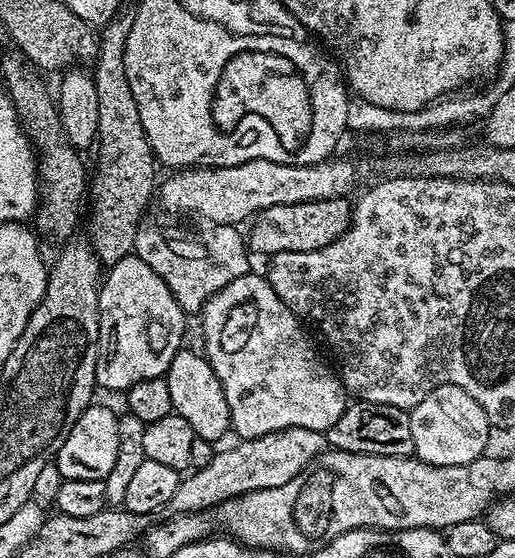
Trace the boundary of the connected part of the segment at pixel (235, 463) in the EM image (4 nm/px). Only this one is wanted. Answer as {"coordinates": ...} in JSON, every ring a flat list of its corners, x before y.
{"coordinates":[[292,427,263,437,242,439,237,443,239,445,234,445,223,453,222,450,215,452,208,467,187,472,179,480,176,495,172,495,168,506,171,514,210,511,233,497,268,487,280,487,288,483,288,479,296,479,296,475,300,475,304,467,312,463,312,459,325,453,328,448,325,432,304,427]]}

